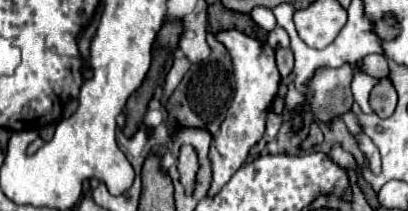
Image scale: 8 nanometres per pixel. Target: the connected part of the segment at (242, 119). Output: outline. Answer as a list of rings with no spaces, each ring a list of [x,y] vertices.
[[[218,31],[216,39],[226,47],[230,61],[232,61],[232,75],[236,81],[232,105],[226,111],[226,117],[220,125],[218,135],[210,147],[210,161],[212,161],[212,185],[208,195],[216,195],[236,173],[236,169],[246,161],[248,151],[262,139],[266,127],[266,115],[272,107],[280,85],[280,73],[274,61],[274,49],[258,39],[252,39],[240,31]]]

